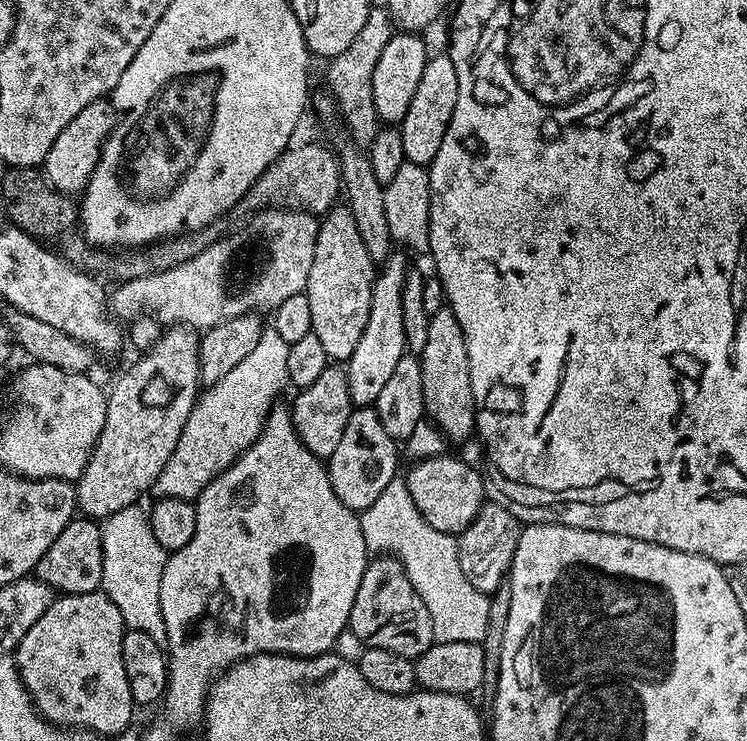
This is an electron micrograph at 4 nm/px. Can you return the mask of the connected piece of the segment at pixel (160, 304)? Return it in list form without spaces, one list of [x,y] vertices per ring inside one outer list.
[[[266,208],[247,217],[248,221],[241,226],[237,232],[221,235],[210,246],[206,246],[206,250],[202,250],[202,254],[198,254],[194,258],[190,258],[186,262],[182,262],[173,268],[163,268],[161,272],[151,272],[145,276],[139,276],[133,280],[125,280],[117,283],[116,289],[110,292],[110,311],[117,321],[131,322],[145,314],[151,314],[156,317],[158,323],[162,326],[187,326],[193,330],[207,330],[213,328],[214,325],[220,324],[223,320],[230,318],[238,318],[247,312],[255,312],[257,314],[267,313],[274,310],[278,306],[282,306],[282,302],[286,302],[286,298],[292,297],[293,294],[304,292],[308,287],[308,279],[310,278],[310,266],[314,262],[314,242],[318,238],[318,230],[320,229],[320,220],[313,213],[301,212],[298,208]]]

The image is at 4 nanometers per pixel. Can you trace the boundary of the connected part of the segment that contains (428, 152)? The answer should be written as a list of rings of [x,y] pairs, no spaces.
[[[447,54],[429,55],[426,70],[422,70],[422,78],[418,82],[418,91],[406,110],[406,118],[398,126],[405,161],[423,166],[431,164],[434,154],[438,154],[438,146],[442,146],[442,138],[446,138],[446,126],[450,126],[457,103],[458,70],[454,70],[454,62]]]

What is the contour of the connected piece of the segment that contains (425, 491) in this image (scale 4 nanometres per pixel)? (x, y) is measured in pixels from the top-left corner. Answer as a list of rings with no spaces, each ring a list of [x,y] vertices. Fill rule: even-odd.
[[[451,454],[426,458],[413,463],[411,467],[406,475],[406,483],[410,498],[414,498],[414,506],[418,506],[418,514],[422,514],[422,518],[426,518],[434,530],[459,534],[468,529],[478,510],[486,503],[486,480],[484,484],[479,470]]]

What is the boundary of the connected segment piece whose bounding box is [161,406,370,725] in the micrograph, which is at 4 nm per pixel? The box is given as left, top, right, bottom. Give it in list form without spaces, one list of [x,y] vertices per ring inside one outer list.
[[[273,407],[272,413],[268,415],[268,420],[264,424],[264,430],[260,433],[260,437],[254,441],[243,454],[241,454],[232,465],[229,466],[222,474],[218,474],[218,478],[214,478],[206,486],[206,490],[202,490],[202,494],[197,496],[194,503],[196,505],[196,525],[194,526],[194,538],[190,538],[190,542],[186,542],[186,546],[182,546],[182,550],[171,553],[165,562],[165,570],[162,572],[161,580],[161,608],[162,617],[165,619],[166,634],[168,635],[168,647],[166,655],[168,657],[168,691],[164,693],[162,708],[168,712],[173,712],[176,716],[181,716],[188,724],[199,725],[204,719],[204,703],[208,700],[208,689],[212,687],[212,681],[216,677],[221,676],[227,668],[237,664],[240,660],[244,660],[247,656],[259,656],[260,654],[282,654],[283,656],[321,656],[323,652],[333,651],[336,647],[336,639],[344,629],[348,628],[348,619],[350,618],[350,609],[354,606],[354,597],[358,594],[358,586],[362,586],[362,574],[367,570],[370,563],[370,553],[366,546],[366,538],[362,538],[362,526],[357,513],[353,512],[343,502],[342,498],[338,498],[338,494],[334,494],[334,486],[328,477],[328,469],[325,461],[319,460],[314,454],[310,454],[310,450],[306,450],[306,446],[302,446],[302,442],[298,438],[298,434],[294,430],[294,422],[292,421],[292,413],[287,407]]]

